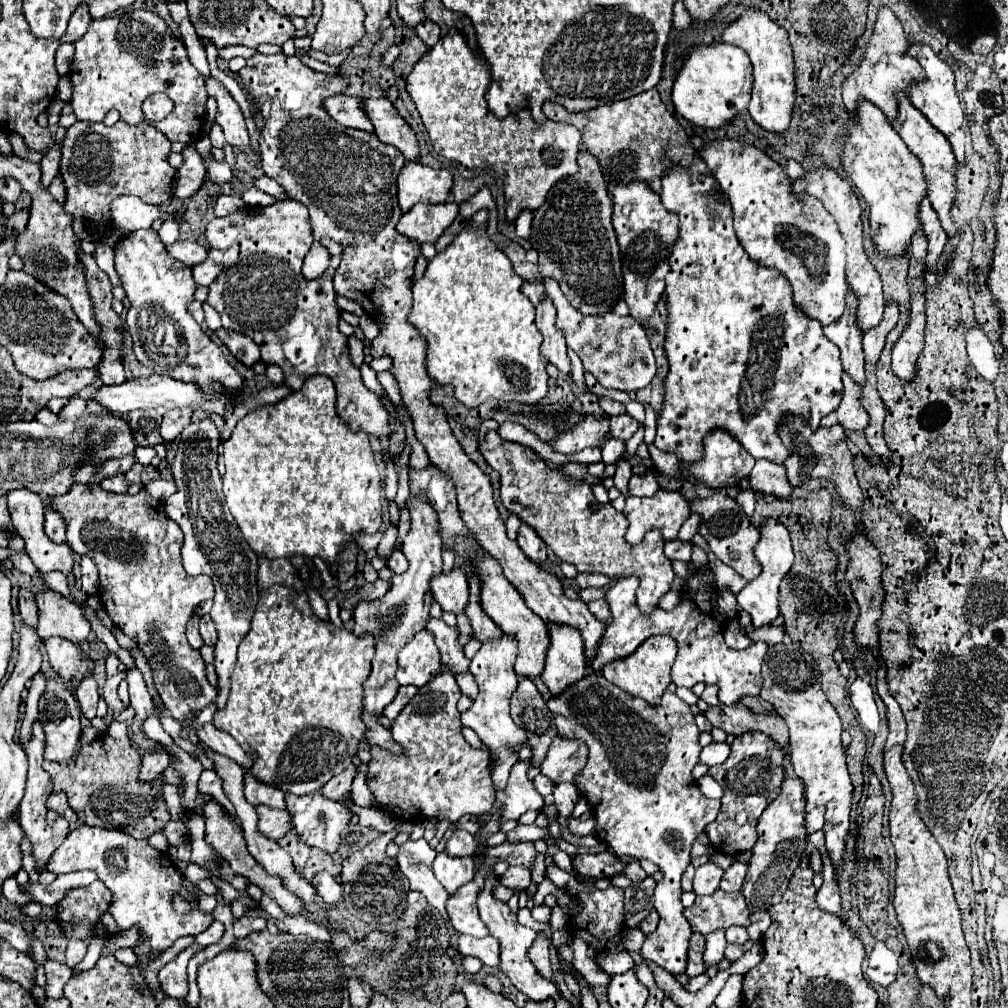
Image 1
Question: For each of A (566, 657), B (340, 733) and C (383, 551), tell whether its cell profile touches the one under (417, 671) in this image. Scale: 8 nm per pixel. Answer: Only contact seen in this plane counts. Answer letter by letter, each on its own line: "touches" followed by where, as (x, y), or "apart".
A: apart
B: apart
C: apart

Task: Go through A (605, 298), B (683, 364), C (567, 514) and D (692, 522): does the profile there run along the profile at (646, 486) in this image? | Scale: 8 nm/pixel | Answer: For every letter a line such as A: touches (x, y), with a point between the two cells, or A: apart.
A: apart
B: apart
C: apart
D: apart

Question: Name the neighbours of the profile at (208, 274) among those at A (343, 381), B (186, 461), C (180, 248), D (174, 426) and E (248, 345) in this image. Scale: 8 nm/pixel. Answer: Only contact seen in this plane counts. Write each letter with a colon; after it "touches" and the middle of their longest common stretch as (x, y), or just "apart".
A: touches (222, 263)
B: apart
C: touches (202, 260)
D: apart
E: apart

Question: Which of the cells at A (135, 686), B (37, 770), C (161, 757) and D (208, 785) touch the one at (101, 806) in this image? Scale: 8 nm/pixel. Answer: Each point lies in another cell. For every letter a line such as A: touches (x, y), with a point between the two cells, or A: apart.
A: touches (132, 739)
B: touches (49, 774)
C: touches (139, 773)
D: apart

